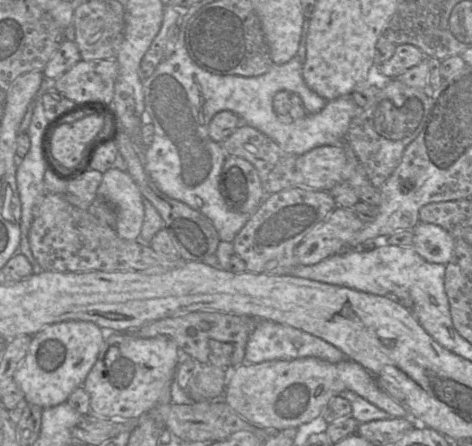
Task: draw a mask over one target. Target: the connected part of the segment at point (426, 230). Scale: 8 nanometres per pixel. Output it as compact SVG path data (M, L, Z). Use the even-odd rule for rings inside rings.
M419 222L414 229L412 247L427 262L446 265L454 251L455 238L442 227Z

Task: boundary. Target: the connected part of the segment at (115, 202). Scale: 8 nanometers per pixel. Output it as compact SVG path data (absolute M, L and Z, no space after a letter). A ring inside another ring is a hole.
M116 168L105 171L97 189L97 198L114 207L114 229L121 238L142 242L139 236L144 221L144 197L127 172Z

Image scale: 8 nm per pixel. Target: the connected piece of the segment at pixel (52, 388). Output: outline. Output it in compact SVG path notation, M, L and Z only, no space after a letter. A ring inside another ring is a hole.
M63 321L50 324L32 336L28 352L13 379L24 395L24 401L40 406L42 409L67 402L69 395L78 387L83 387L89 372L94 366L104 344L107 332L89 321Z

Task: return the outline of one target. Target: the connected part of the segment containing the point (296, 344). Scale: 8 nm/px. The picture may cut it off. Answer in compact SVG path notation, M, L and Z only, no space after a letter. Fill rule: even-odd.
M258 320L256 328L251 333L246 345L244 355L244 362L246 363L244 364L258 364L272 360L294 360L306 357L315 357L330 363L338 363L347 358L341 350L312 334L288 325Z

